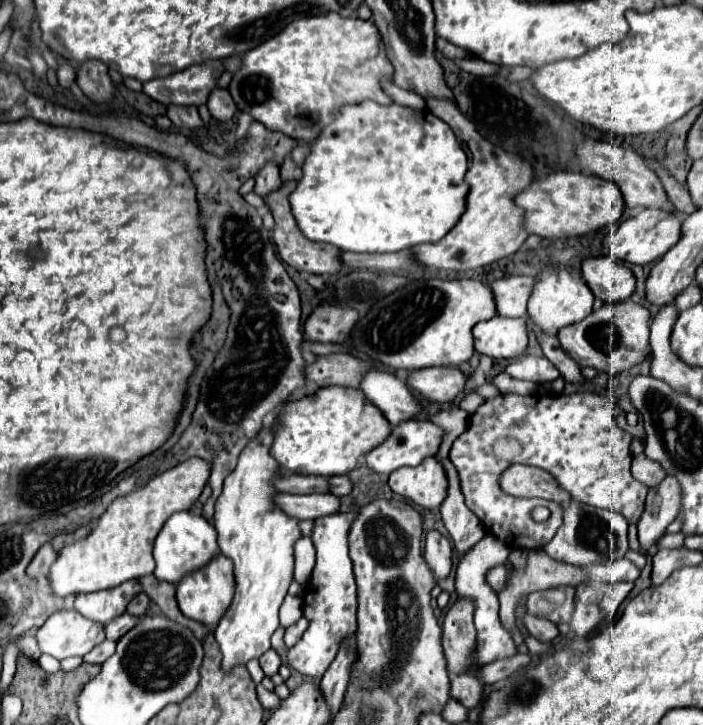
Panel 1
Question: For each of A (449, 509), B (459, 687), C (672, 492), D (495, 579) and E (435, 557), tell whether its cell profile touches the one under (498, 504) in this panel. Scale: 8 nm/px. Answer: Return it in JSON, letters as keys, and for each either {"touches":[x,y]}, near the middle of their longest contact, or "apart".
{"A":{"touches":[463,497]},"B":"apart","C":{"touches":[644,505]},"D":"apart","E":"apart"}

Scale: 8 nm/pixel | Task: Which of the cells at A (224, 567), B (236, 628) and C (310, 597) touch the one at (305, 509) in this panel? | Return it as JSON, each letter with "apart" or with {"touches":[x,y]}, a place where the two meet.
{"A":"apart","B":{"touches":[283,509]},"C":{"touches":[325,515]}}

